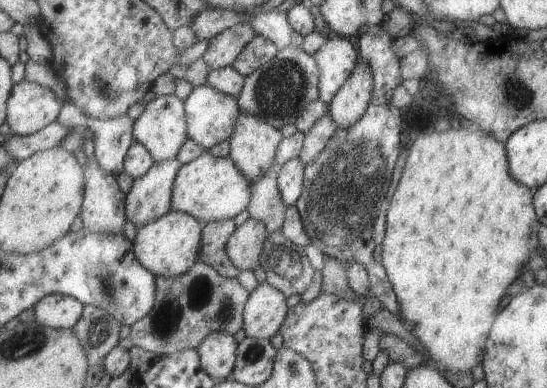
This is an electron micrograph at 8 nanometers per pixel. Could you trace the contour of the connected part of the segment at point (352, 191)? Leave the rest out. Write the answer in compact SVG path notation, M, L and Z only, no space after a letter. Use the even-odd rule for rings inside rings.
M381 24L369 28L365 34L358 34L356 44L358 44L357 54L359 58L369 65L372 76L372 89L369 106L362 112L360 119L348 129L338 129L328 140L326 147L303 168L303 186L300 197L293 205L299 213L301 224L309 243L314 245L324 258L331 257L344 266L351 263L362 264L366 270L369 280L370 293L382 304L388 312L393 313L401 321L398 312L398 302L394 295L392 286L379 262L372 258L375 247L372 241L372 226L376 216L376 202L382 200L382 196L387 192L390 184L390 174L394 170L396 158L400 153L400 112L396 106L390 104L394 88L401 84L399 74L399 59L390 50L392 39L382 28Z

